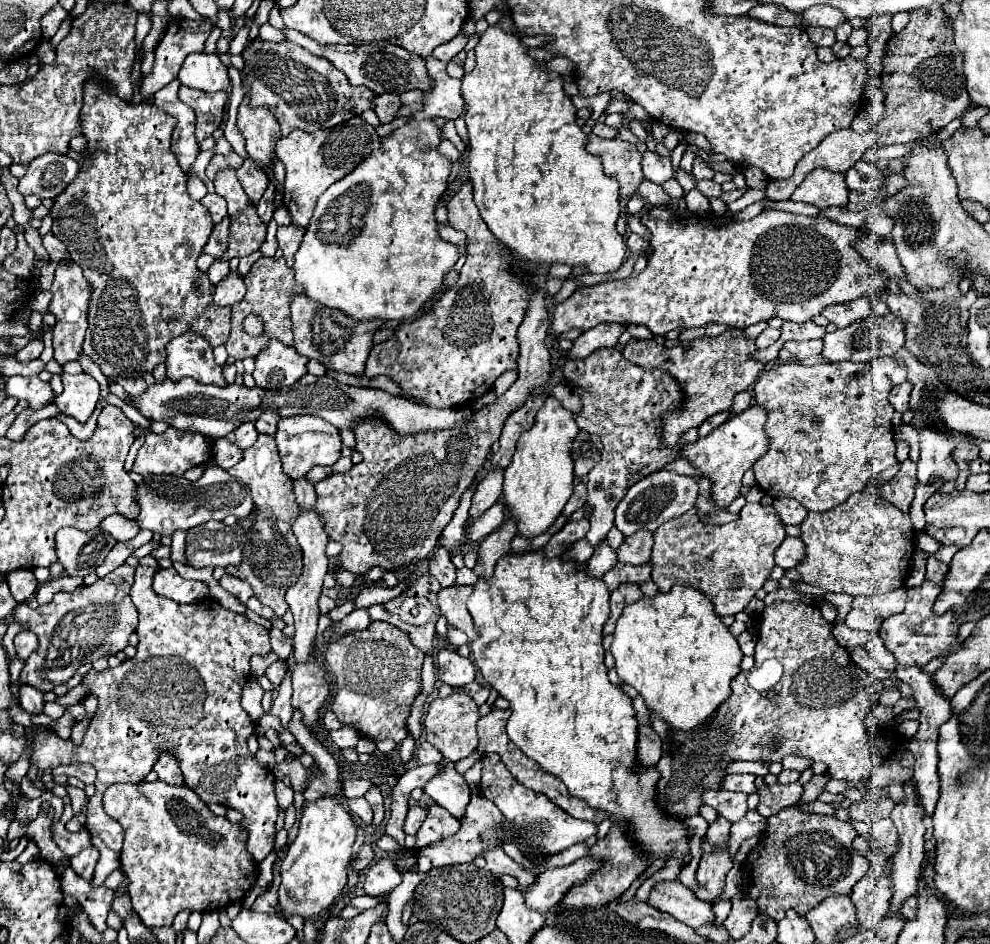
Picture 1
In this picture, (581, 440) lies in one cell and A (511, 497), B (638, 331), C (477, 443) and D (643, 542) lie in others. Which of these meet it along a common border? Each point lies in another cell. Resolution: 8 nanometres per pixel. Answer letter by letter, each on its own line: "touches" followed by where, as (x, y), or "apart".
A: touches (570, 452)
B: apart
C: apart
D: apart

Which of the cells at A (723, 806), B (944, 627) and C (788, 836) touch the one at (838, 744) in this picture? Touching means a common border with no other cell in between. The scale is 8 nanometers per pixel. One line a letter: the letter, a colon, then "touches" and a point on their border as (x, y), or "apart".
A: touches (707, 789)
B: apart
C: apart

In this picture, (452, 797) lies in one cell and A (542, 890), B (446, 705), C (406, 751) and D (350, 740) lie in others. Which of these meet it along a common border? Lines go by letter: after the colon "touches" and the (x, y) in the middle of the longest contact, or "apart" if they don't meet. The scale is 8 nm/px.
A: apart
B: touches (449, 760)
C: apart
D: apart

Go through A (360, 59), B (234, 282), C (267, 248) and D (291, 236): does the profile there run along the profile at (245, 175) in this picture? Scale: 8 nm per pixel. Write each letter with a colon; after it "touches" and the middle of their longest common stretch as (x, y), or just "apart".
A: apart
B: apart
C: apart
D: apart

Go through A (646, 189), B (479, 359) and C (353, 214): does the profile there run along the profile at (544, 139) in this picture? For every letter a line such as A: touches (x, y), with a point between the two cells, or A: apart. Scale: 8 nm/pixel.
A: apart
B: touches (487, 227)
C: touches (461, 93)

